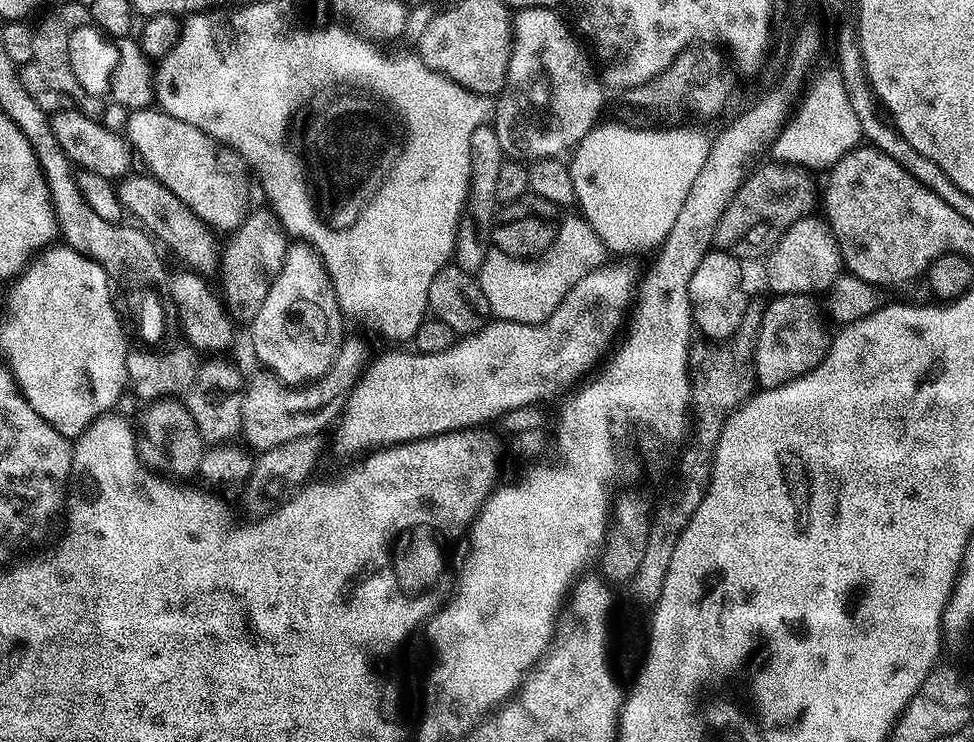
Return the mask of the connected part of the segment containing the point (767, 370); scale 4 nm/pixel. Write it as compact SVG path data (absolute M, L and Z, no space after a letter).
M786 296L783 298L772 298L764 317L760 320L760 338L754 343L756 379L761 389L781 388L783 384L793 384L796 380L803 380L809 373L820 367L830 352L830 334L824 325L825 313L815 304L815 299L806 296Z

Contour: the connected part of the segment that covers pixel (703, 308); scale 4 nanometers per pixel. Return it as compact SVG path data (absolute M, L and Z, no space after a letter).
M711 250L702 258L694 278L690 278L692 318L701 337L712 342L724 342L740 328L744 320L744 272L741 261L729 252Z

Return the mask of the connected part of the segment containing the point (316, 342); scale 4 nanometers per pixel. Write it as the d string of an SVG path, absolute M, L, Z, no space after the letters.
M292 242L261 309L250 321L252 352L283 384L311 384L332 365L344 334L343 322L340 303L323 258L308 243Z

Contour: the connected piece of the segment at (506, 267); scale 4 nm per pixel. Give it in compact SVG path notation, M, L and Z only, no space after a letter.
M568 214L559 221L554 242L538 257L530 260L514 259L512 256L503 254L497 248L491 247L485 251L485 256L481 270L477 275L476 281L484 297L485 305L495 319L522 322L523 324L541 324L550 314L556 312L566 296L584 278L603 265L608 258L608 251L604 244L580 244L580 240L588 240L588 231L592 229L586 225L584 232L578 238L578 214Z

